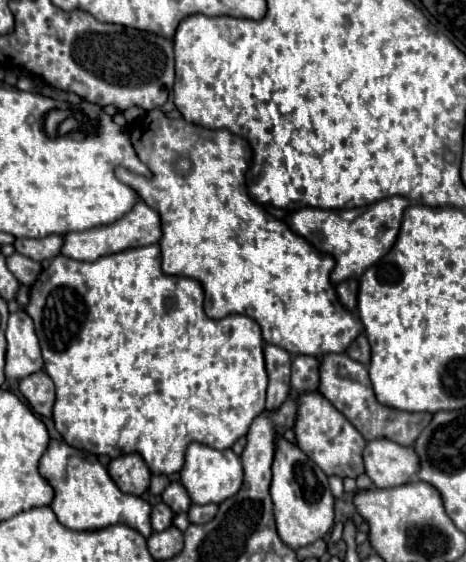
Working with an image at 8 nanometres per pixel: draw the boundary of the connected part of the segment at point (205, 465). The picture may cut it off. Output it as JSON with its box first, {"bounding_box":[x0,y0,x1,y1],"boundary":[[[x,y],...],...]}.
{"bounding_box":[179,443,243,505],"boundary":[[[191,443],[185,451],[185,463],[179,473],[183,487],[191,495],[191,501],[197,505],[207,505],[207,503],[223,503],[231,495],[235,495],[243,483],[243,467],[239,457],[231,451],[217,451],[209,445],[203,443]]]}

